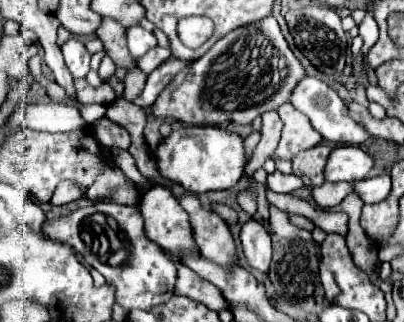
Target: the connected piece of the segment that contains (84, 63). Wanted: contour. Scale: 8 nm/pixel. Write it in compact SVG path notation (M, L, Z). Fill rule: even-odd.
M70 38L66 44L60 46L66 66L74 78L84 78L90 70L90 58L92 54L86 50L84 42L78 38Z

